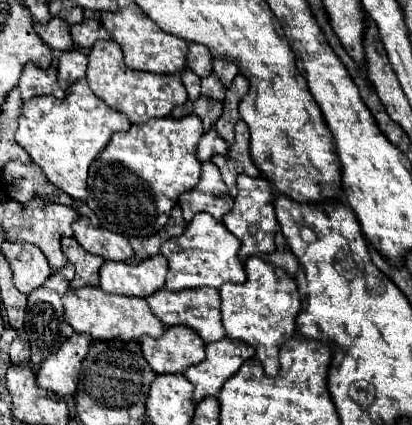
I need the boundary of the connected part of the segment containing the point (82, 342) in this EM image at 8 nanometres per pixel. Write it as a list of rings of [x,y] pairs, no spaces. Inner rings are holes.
[[[73,333],[59,351],[41,361],[37,371],[37,385],[53,391],[59,397],[73,395],[77,389],[77,379],[81,371],[81,361],[85,359],[91,345],[91,337],[85,333]]]

